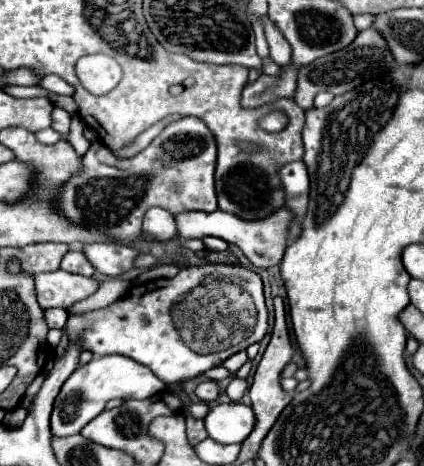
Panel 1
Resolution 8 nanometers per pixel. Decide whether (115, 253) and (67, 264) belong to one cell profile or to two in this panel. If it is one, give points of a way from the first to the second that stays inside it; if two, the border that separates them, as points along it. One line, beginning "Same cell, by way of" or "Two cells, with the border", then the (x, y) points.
Two cells, with the border (81, 247), (82, 251), (86, 254), (88, 261), (90, 261), (90, 263), (94, 266), (95, 272), (97, 274)

